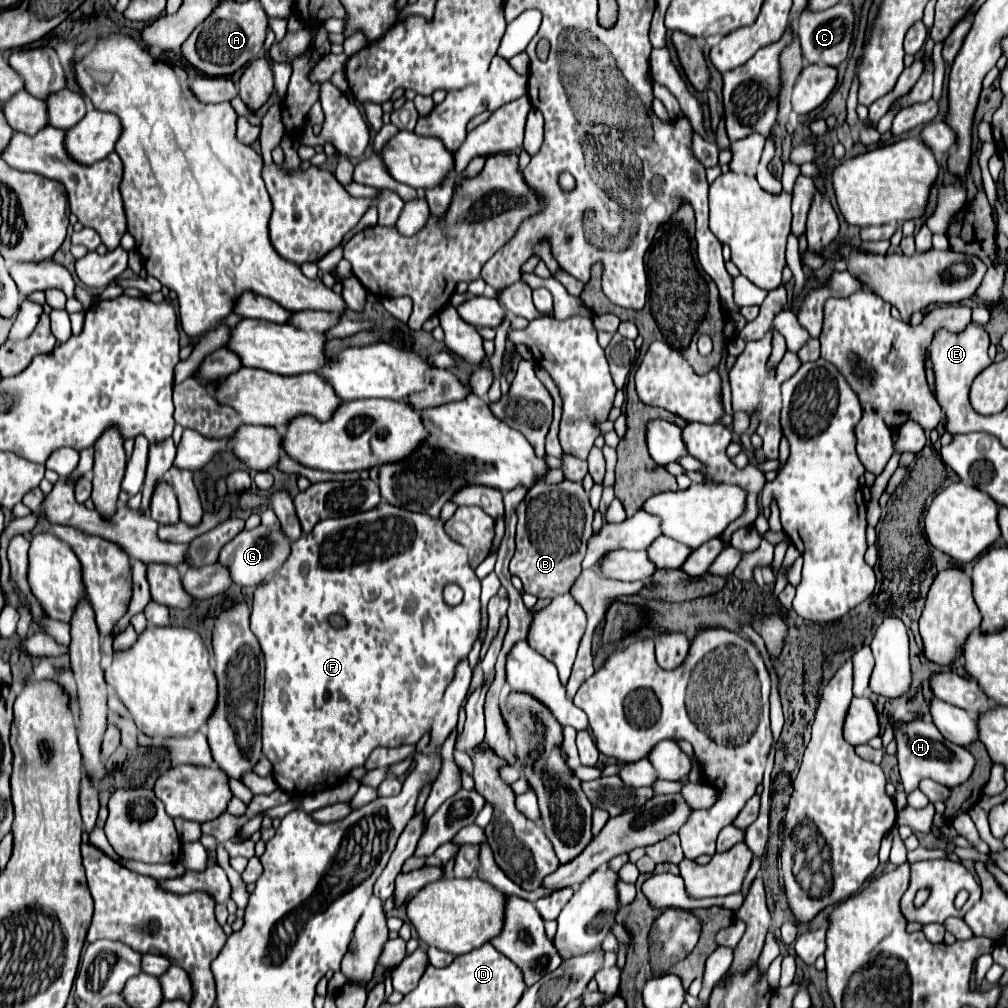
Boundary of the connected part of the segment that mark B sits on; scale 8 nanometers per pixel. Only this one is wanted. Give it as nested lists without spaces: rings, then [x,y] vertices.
[[[562,481],[560,485],[536,483],[524,501],[518,505],[516,553],[509,564],[512,575],[520,577],[524,591],[538,599],[554,599],[570,591],[580,575],[580,563],[586,553],[588,537],[592,535],[594,511],[582,483]]]

